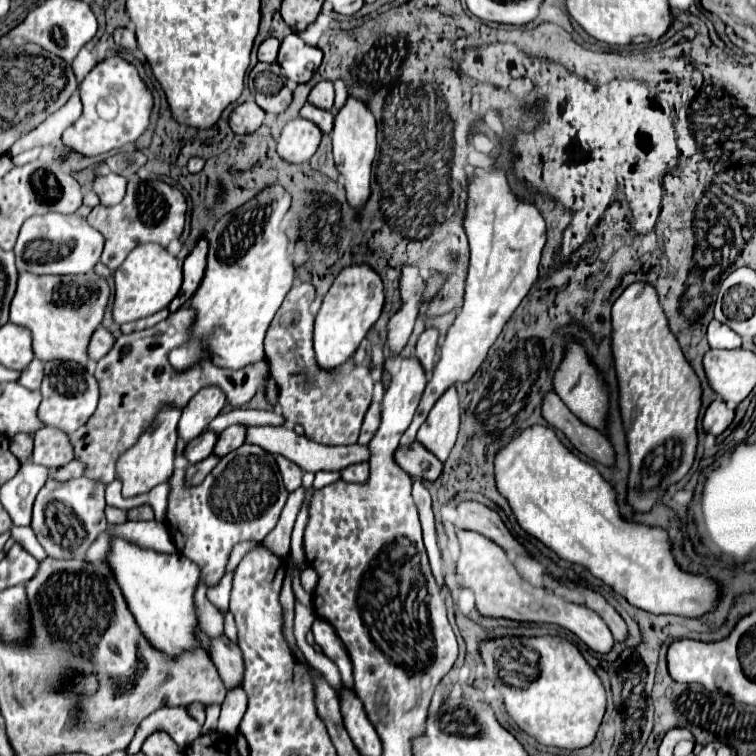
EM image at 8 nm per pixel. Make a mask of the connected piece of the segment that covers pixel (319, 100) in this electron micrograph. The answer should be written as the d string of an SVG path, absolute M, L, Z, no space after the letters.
M328 80L318 82L318 84L312 88L308 100L310 100L312 104L318 104L318 106L326 108L326 110L332 110L332 106L334 106L334 84L328 82Z

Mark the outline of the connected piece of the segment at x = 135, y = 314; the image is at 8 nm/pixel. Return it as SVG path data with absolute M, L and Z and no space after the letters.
M154 242L138 244L124 264L114 274L116 280L116 300L114 300L114 320L126 324L132 320L146 318L162 308L166 308L182 286L182 262L172 256L166 248Z

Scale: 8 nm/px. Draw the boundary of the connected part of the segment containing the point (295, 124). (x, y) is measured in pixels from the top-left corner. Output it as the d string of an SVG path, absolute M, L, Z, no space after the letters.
M298 116L284 126L278 138L278 154L286 162L302 164L314 156L314 152L320 146L320 140L322 140L322 130L318 128L318 124Z

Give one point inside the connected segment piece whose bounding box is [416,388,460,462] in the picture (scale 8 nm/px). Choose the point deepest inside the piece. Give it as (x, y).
(438, 434)

